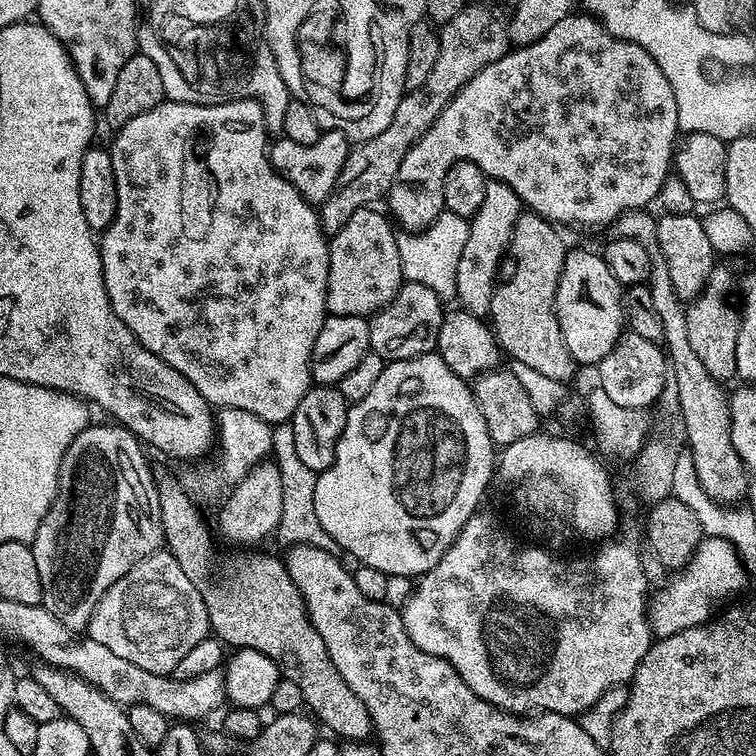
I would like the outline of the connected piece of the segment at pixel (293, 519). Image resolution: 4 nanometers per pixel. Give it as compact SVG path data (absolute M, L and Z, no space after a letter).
M285 422L283 424L275 425L272 428L272 458L279 466L279 473L282 475L282 516L279 518L279 526L276 531L276 539L286 546L285 548L293 548L298 545L312 545L319 549L326 550L332 555L339 555L341 553L340 547L326 530L322 529L322 524L318 522L318 516L314 509L314 489L317 486L318 474L308 466L303 465L298 457L298 450L294 445L294 432L291 423Z

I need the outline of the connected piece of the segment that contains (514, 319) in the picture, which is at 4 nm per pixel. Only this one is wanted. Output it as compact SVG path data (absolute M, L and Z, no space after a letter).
M524 210L517 218L507 249L512 258L512 273L505 284L503 281L495 289L490 327L505 357L546 374L546 378L568 382L578 371L578 365L570 350L566 350L556 317L556 291L566 255L564 240L556 232L557 225L531 210Z

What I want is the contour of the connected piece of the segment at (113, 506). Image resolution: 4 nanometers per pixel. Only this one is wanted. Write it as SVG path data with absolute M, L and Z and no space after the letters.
M93 423L70 442L58 470L56 496L30 545L42 578L44 608L71 632L87 629L102 594L130 566L165 547L156 476L148 469L145 445L124 425L108 423Z

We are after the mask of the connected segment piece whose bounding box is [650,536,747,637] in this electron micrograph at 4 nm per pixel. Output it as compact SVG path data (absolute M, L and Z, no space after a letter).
M720 537L701 540L698 550L685 568L671 577L665 589L657 591L650 600L650 619L657 637L678 634L699 624L706 624L717 615L723 600L744 588L746 569L733 545Z

